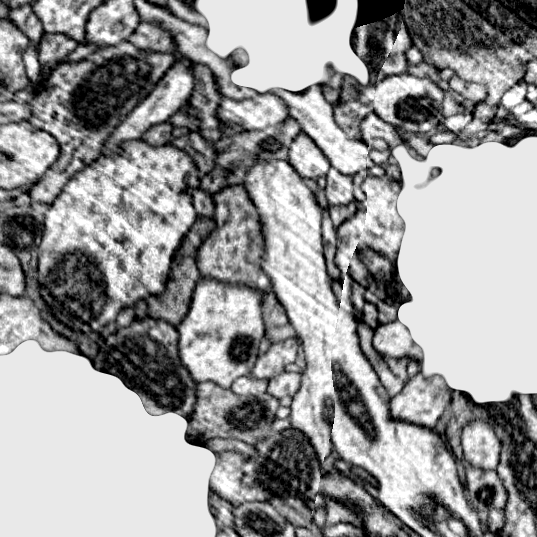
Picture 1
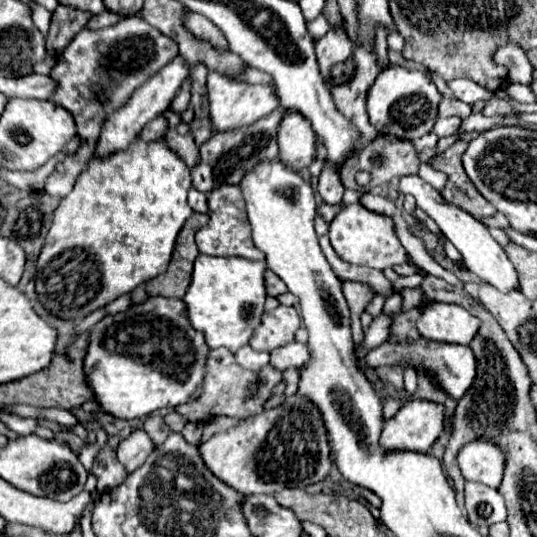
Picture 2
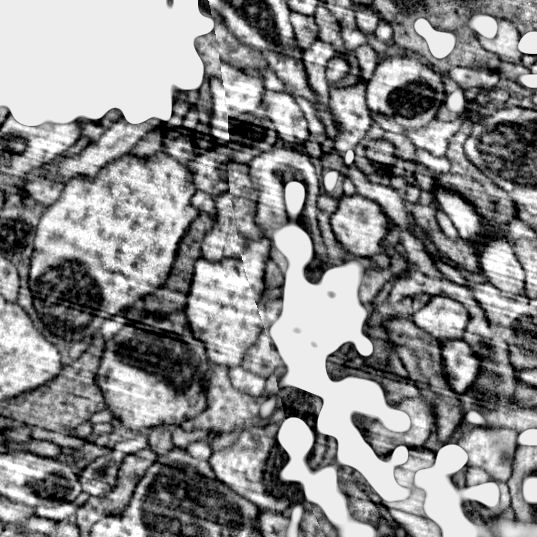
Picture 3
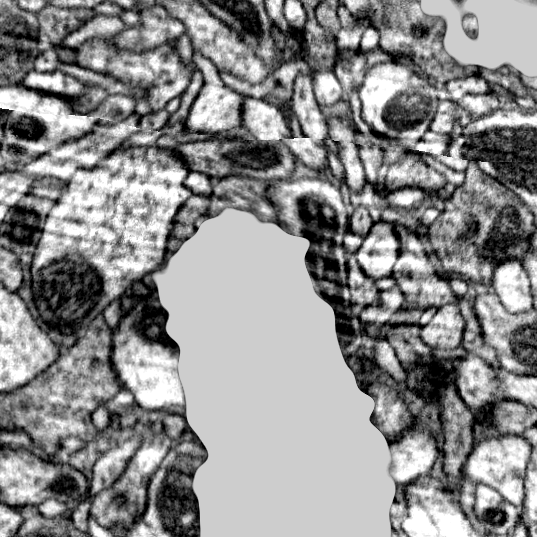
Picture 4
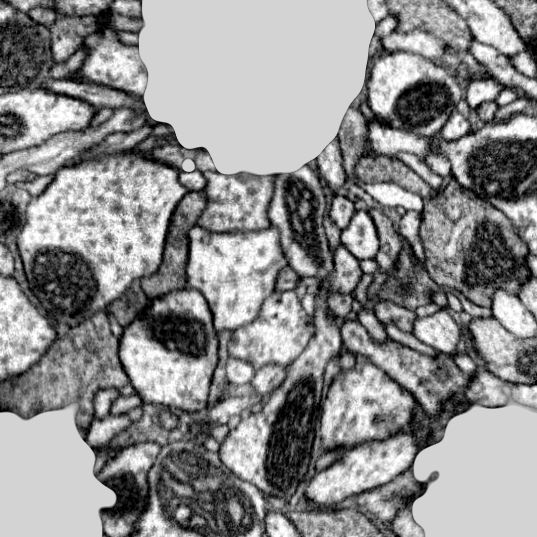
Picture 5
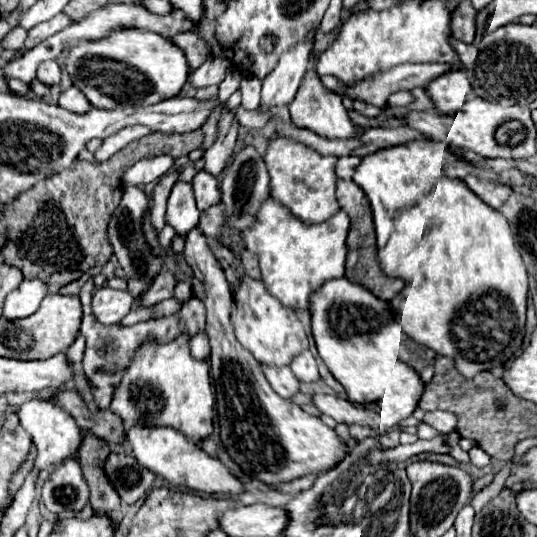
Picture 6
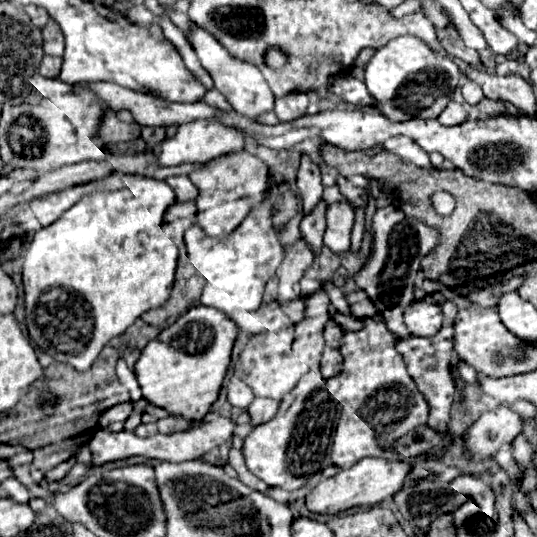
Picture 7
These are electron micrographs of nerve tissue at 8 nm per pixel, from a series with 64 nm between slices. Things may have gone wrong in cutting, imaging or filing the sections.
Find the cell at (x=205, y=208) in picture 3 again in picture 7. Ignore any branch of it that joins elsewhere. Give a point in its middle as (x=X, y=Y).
(x=185, y=191)

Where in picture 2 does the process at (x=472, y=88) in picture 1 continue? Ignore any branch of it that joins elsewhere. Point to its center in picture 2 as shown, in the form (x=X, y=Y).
(x=465, y=90)

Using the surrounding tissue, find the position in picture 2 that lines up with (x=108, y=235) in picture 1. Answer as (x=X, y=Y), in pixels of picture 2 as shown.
(x=114, y=225)

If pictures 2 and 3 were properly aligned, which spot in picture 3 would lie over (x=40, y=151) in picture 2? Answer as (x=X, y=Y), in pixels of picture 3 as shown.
(x=32, y=160)

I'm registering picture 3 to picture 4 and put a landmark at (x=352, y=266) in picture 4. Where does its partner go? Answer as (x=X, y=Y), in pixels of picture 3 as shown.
(x=327, y=235)

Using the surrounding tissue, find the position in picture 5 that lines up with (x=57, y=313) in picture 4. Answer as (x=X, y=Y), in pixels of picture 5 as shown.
(x=58, y=295)

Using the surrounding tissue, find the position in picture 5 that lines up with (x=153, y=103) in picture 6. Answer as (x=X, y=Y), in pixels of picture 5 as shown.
(x=394, y=124)

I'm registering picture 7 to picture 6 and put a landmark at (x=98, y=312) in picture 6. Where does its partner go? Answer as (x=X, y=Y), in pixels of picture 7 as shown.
(x=439, y=325)

